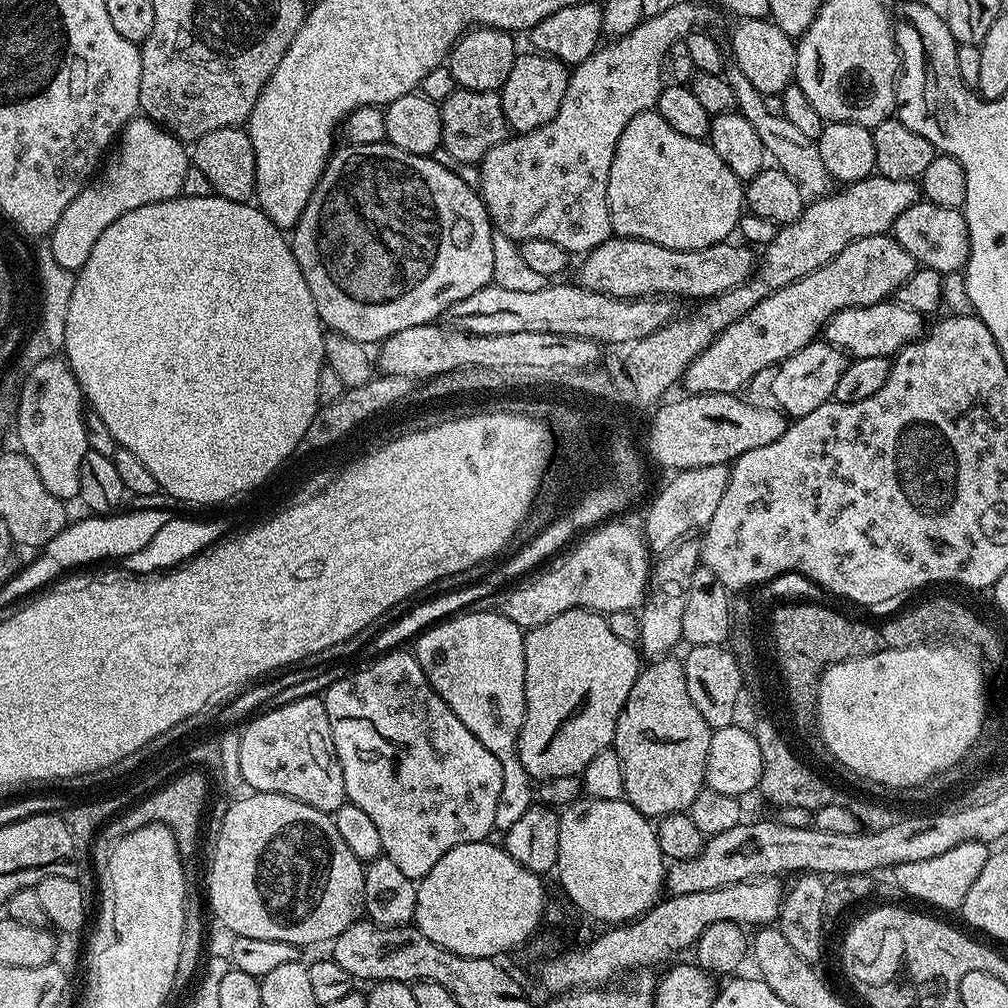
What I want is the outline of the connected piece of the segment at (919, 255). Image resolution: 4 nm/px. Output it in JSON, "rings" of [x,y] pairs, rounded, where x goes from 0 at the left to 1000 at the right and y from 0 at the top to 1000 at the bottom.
{"rings":[[[910,200],[907,204],[903,204],[903,208],[897,208],[895,212],[891,212],[891,216],[885,222],[883,232],[889,237],[891,244],[895,244],[895,248],[899,248],[899,252],[903,252],[903,256],[909,258],[910,263],[923,268],[931,268],[934,272],[951,271],[960,260],[960,225],[953,207]]]}

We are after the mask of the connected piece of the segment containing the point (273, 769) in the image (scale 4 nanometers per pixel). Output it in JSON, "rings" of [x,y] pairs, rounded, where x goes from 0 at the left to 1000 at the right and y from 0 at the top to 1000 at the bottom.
{"rings":[[[316,689],[290,695],[286,699],[270,702],[267,706],[259,706],[253,712],[247,713],[238,726],[236,757],[240,760],[242,777],[250,786],[287,790],[296,796],[304,796],[304,800],[312,800],[326,808],[332,808],[343,797],[339,760],[331,740],[327,712]]]}

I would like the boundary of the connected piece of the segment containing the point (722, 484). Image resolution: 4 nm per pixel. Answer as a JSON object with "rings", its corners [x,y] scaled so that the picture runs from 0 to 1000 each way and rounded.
{"rings":[[[709,460],[708,462],[696,462],[695,464],[681,464],[670,469],[671,472],[651,493],[643,504],[643,513],[637,519],[637,527],[643,537],[643,543],[648,549],[658,550],[671,543],[676,536],[701,525],[702,519],[708,514],[708,506],[712,506],[712,498],[716,498],[716,492],[720,490],[723,461]]]}

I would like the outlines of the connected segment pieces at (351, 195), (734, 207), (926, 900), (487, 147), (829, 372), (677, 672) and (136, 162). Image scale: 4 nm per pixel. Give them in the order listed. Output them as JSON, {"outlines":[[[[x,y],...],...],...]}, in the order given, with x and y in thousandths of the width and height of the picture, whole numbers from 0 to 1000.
{"outlines":[[[[384,141],[380,143],[350,143],[340,146],[334,146],[325,156],[325,164],[321,166],[319,177],[300,212],[300,216],[288,230],[290,251],[304,276],[304,284],[308,284],[312,304],[315,308],[317,319],[322,326],[339,331],[343,335],[351,335],[356,341],[373,343],[399,327],[407,327],[407,323],[419,323],[436,318],[444,307],[454,300],[458,300],[458,296],[466,296],[466,292],[485,285],[489,281],[490,240],[488,232],[490,227],[482,204],[471,186],[464,184],[454,173],[447,171],[442,165],[431,161],[428,155],[407,153]]],[[[648,109],[638,111],[617,129],[613,145],[609,149],[609,161],[605,161],[605,181],[603,182],[603,203],[607,229],[621,238],[640,238],[665,248],[696,248],[700,244],[719,241],[725,230],[731,229],[736,211],[739,209],[739,184],[712,157],[701,138],[689,139],[673,133],[661,117]]],[[[959,833],[938,843],[938,847],[931,847],[931,851],[919,851],[915,855],[889,858],[887,862],[889,877],[899,888],[906,889],[917,897],[948,903],[958,891],[958,883],[966,879],[966,871],[974,867],[974,859],[978,859],[981,848],[981,838],[974,837],[971,833]]],[[[453,86],[437,103],[437,116],[438,117],[438,144],[450,153],[454,161],[475,164],[490,145],[503,139],[506,128],[502,121],[502,113],[498,109],[495,91],[475,91],[465,87]]],[[[816,335],[805,337],[769,366],[770,378],[766,381],[770,388],[769,400],[775,409],[786,415],[804,411],[804,407],[812,407],[812,403],[828,394],[831,377],[842,360],[842,354],[834,345],[828,345]]],[[[656,653],[636,662],[635,672],[625,685],[625,692],[621,692],[617,708],[613,708],[613,720],[606,737],[617,756],[619,793],[644,812],[683,806],[686,798],[700,782],[700,754],[708,724],[700,712],[692,708],[692,700],[688,700],[688,692],[685,692],[678,658],[674,654],[667,654],[671,653]]],[[[142,113],[132,115],[123,126],[110,155],[102,160],[97,174],[87,180],[77,196],[65,204],[64,211],[58,216],[46,238],[47,249],[54,252],[58,264],[65,264],[65,268],[72,272],[85,264],[85,256],[89,256],[93,240],[101,236],[101,228],[105,228],[109,220],[117,220],[121,212],[129,212],[129,208],[137,208],[137,204],[173,198],[180,193],[181,177],[185,177],[185,169],[188,165],[188,151],[184,140]]]]}

